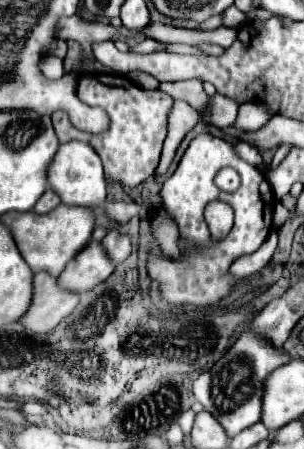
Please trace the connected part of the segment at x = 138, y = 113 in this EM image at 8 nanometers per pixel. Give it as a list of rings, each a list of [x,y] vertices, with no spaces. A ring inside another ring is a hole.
[[[103,72],[79,74],[75,92],[81,102],[85,102],[89,106],[105,108],[111,118],[111,128],[105,134],[87,134],[87,132],[77,130],[69,122],[67,114],[55,112],[51,118],[53,118],[59,140],[61,142],[81,140],[81,142],[91,144],[93,150],[103,160],[107,184],[121,184],[121,186],[135,188],[141,182],[145,182],[147,178],[151,178],[159,164],[161,146],[167,136],[167,118],[169,118],[169,112],[171,112],[175,100],[161,90],[147,92],[147,90],[139,88],[137,84],[133,84],[127,76],[103,74]]]

